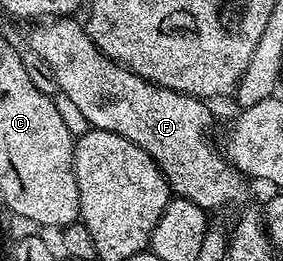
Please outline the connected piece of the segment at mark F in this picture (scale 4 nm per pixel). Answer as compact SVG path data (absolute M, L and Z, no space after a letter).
M73 16L41 20L29 34L28 49L34 50L51 68L58 91L89 121L94 130L115 132L143 148L161 169L176 197L186 198L206 212L229 206L245 194L246 179L213 147L209 125L213 118L204 101L168 90L141 78L134 70L111 61L91 40L84 25Z

